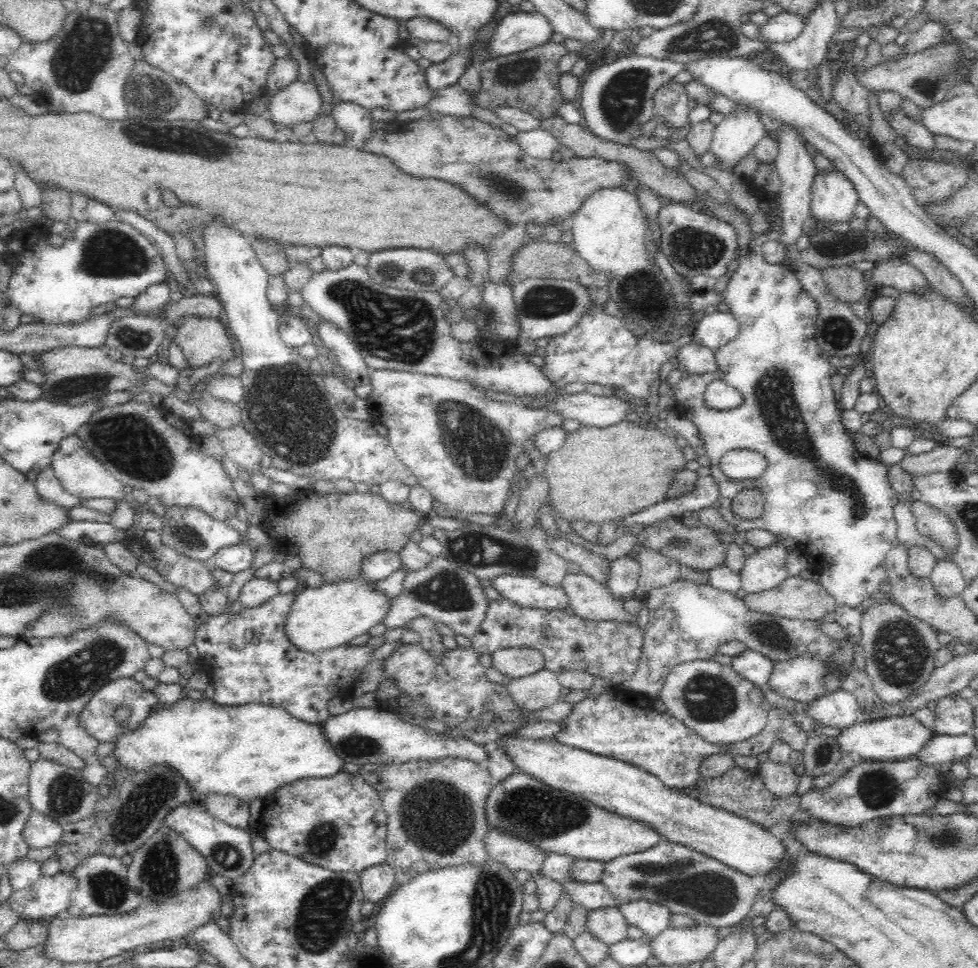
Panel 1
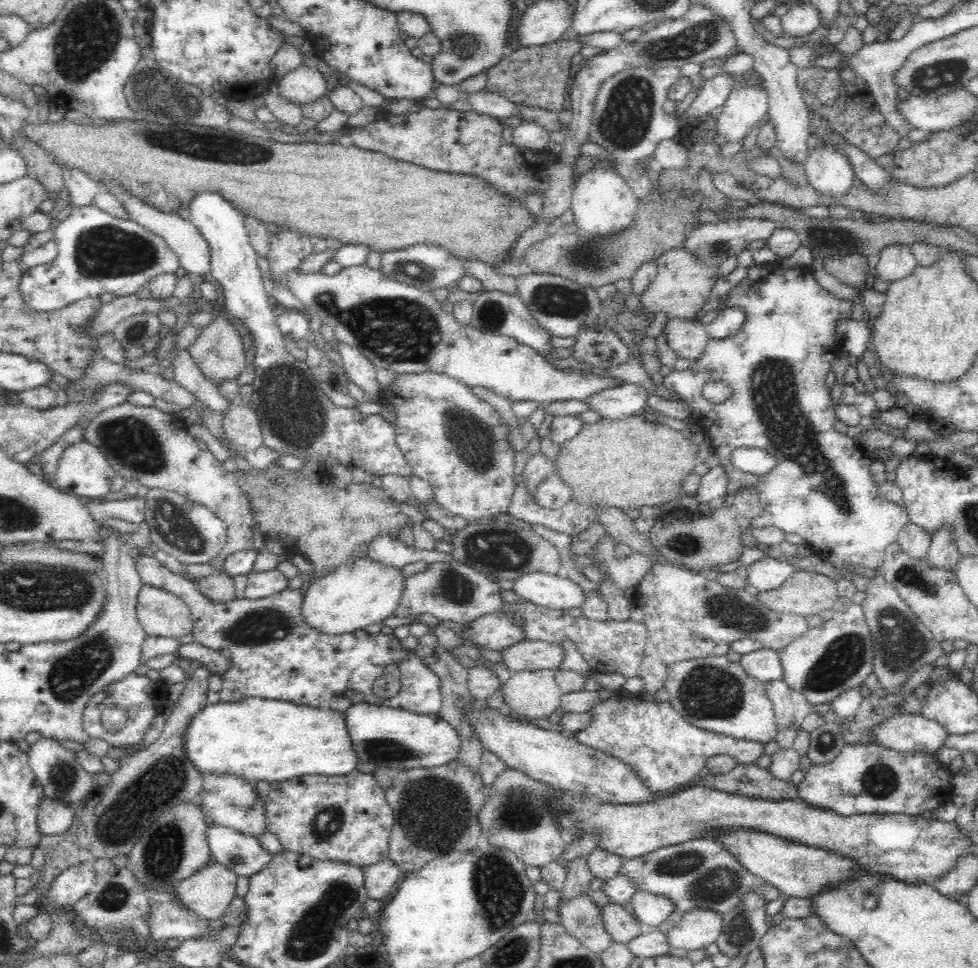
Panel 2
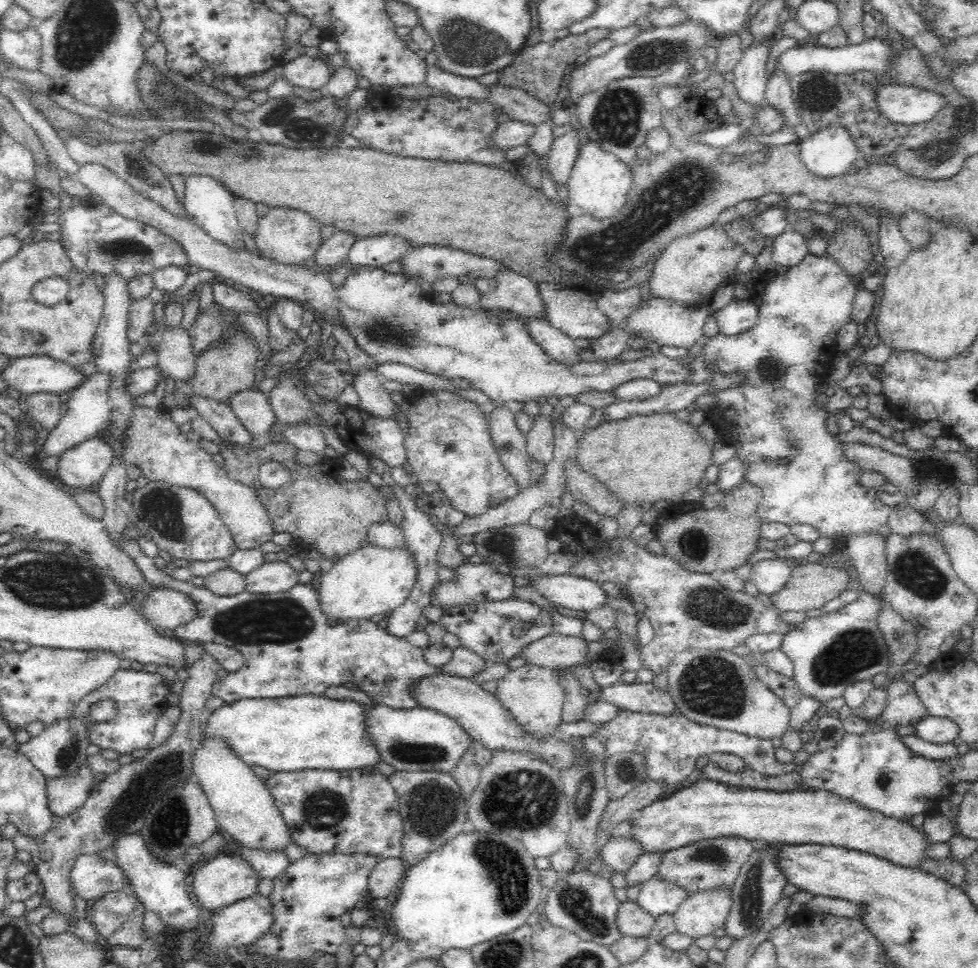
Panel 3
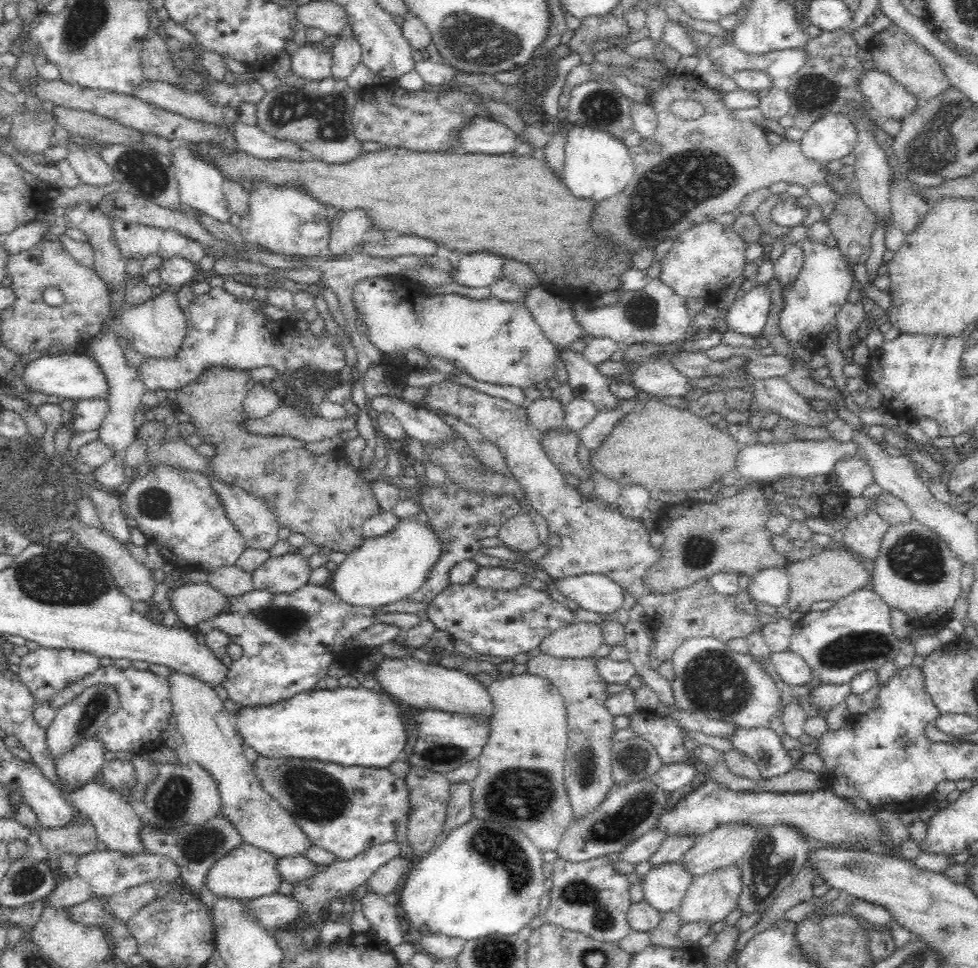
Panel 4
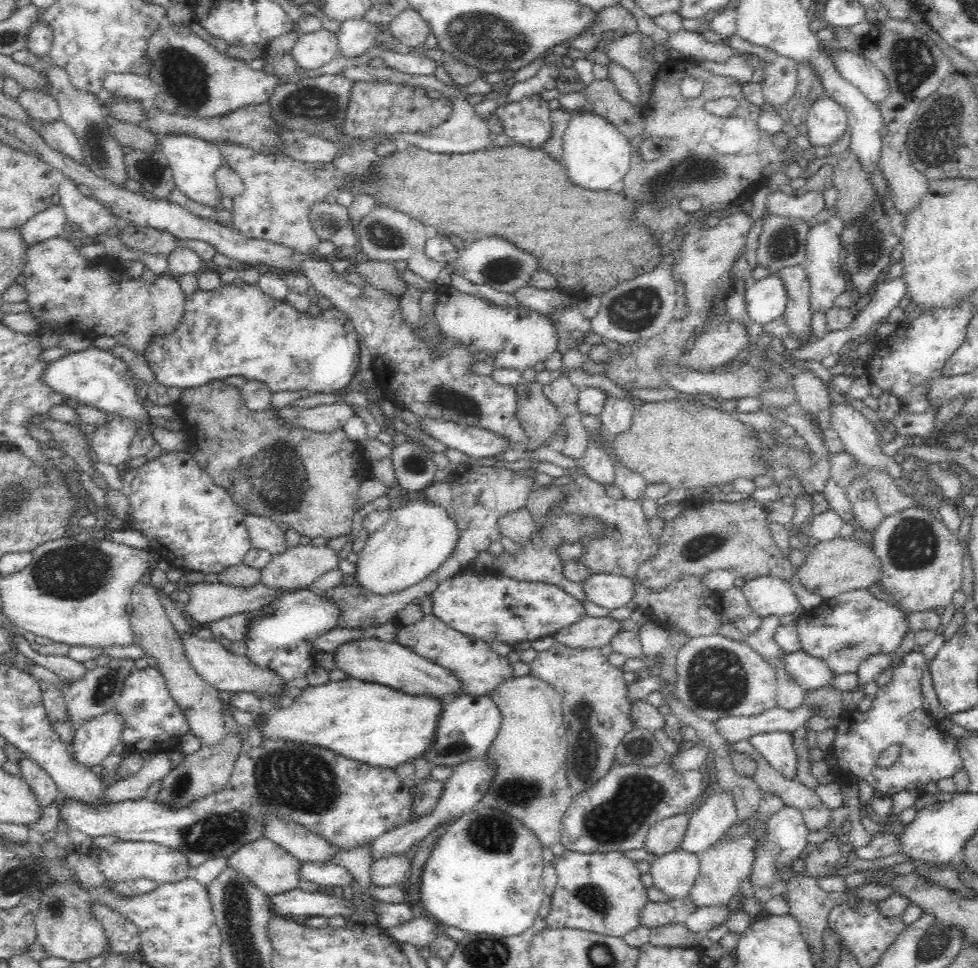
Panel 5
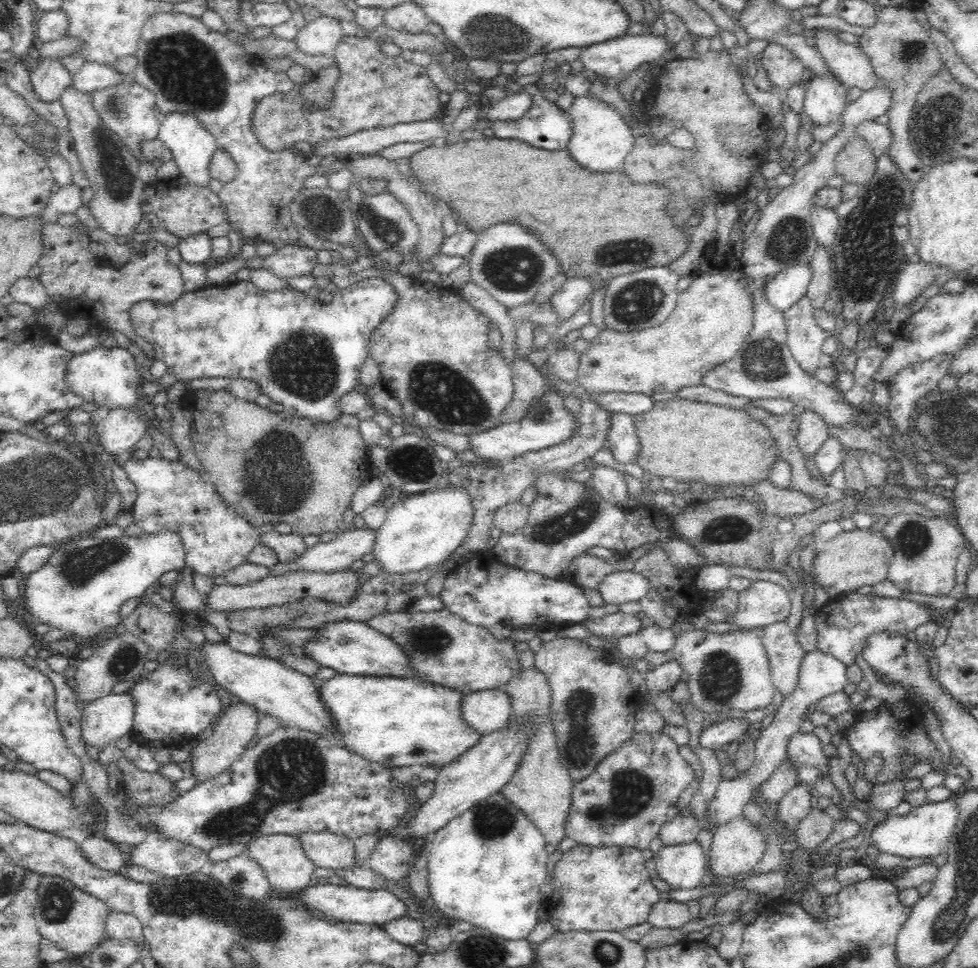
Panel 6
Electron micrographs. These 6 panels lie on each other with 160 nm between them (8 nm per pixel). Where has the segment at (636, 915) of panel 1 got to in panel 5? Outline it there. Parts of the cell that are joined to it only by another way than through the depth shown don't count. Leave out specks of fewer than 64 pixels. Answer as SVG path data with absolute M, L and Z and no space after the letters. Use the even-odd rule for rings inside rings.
M672 851L656 857L649 868L652 886L660 890L667 900L687 899L699 874L701 855L686 851Z

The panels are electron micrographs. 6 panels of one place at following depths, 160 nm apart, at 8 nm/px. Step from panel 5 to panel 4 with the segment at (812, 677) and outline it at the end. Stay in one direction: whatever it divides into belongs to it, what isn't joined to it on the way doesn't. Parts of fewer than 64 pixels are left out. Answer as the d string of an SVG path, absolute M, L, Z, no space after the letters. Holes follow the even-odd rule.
M788 649L784 652L774 652L771 653L770 659L776 672L786 684L794 687L810 681L810 667L794 652Z

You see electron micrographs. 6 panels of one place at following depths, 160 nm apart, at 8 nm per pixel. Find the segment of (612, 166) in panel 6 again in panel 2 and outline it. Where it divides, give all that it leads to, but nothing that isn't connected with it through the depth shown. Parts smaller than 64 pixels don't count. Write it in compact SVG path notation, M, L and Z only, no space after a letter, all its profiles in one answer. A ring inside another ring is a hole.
M596 161L595 167L579 176L575 182L570 209L580 232L588 237L605 239L611 234L621 233L631 225L638 205L636 195L620 173L616 170L604 170Z

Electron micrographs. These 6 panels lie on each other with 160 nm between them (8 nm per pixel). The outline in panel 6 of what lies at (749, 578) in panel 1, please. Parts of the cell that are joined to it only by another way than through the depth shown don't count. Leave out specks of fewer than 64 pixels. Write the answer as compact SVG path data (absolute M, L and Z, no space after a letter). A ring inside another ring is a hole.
M766 580L752 581L751 586L739 593L737 612L728 617L727 622L740 628L767 627L786 620L791 604L790 592L780 584Z

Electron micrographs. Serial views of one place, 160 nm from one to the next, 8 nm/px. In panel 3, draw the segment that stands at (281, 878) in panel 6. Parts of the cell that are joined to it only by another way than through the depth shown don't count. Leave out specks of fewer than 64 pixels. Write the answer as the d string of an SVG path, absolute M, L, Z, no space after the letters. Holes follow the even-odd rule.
M220 854L211 857L204 864L191 869L189 872L190 892L200 909L203 908L209 912L216 912L221 908L234 904L238 900L256 894L258 878L258 873L240 857Z

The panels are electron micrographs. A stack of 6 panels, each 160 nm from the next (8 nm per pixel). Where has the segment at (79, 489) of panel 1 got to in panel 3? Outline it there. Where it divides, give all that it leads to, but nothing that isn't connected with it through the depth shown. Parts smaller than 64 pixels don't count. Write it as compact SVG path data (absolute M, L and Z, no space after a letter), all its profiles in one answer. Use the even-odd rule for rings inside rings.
M98 437L80 442L59 456L54 481L63 488L91 488L100 484L110 470L113 451Z

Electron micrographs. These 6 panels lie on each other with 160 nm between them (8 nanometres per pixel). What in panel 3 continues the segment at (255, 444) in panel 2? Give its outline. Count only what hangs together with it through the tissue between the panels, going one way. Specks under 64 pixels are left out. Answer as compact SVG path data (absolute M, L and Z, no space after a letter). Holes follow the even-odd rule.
M252 387L230 394L230 400L226 404L252 438L264 434L274 424L274 411L268 399L264 393Z

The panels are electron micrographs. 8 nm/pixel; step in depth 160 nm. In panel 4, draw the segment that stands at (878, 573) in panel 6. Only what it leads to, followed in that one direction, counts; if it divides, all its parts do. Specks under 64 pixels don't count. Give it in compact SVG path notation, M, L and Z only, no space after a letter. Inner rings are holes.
M829 546L824 551L814 551L812 556L801 561L792 561L787 566L790 587L787 602L791 611L810 611L810 606L820 601L840 601L857 589L865 588L872 580L871 572L866 572L858 558L840 546Z

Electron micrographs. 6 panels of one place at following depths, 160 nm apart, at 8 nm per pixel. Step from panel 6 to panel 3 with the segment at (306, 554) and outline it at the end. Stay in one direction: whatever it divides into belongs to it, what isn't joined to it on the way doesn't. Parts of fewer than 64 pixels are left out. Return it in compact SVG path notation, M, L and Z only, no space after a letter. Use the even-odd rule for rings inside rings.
M263 562L245 574L245 591L251 594L276 594L299 584L298 572L286 562Z

